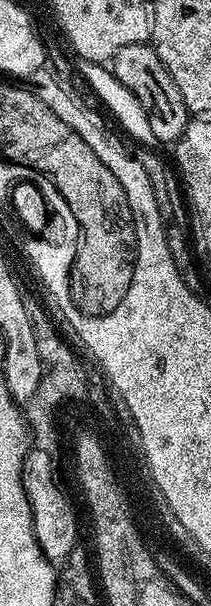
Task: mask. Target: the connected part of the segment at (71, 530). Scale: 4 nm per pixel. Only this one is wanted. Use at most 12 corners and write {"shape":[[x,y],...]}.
{"shape":[[32,447],[23,485],[48,560],[77,547],[75,508],[54,455]]}

